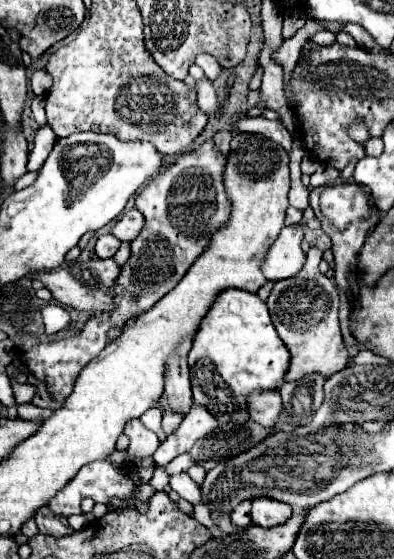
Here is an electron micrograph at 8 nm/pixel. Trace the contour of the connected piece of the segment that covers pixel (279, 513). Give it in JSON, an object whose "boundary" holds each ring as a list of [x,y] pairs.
{"boundary":[[[259,496],[259,498],[251,500],[251,504],[253,504],[251,518],[253,518],[253,522],[257,526],[263,526],[263,528],[271,528],[271,526],[283,524],[293,514],[293,510],[289,508],[289,504],[271,500],[267,496]]]}

